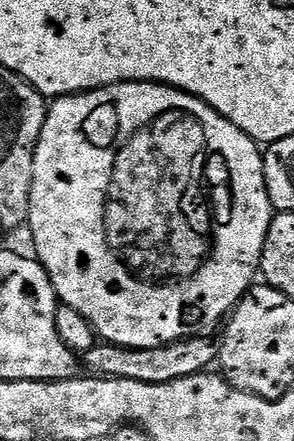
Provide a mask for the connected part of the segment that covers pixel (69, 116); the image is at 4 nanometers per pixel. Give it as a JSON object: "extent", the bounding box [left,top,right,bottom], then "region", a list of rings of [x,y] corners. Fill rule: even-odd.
{"extent":[26,80,274,348],"region":[[[131,80],[125,84],[111,84],[105,88],[95,88],[93,92],[78,92],[75,96],[61,96],[51,101],[48,117],[42,126],[42,134],[38,138],[38,146],[34,154],[32,189],[30,190],[26,228],[27,231],[32,231],[32,244],[36,247],[36,252],[34,251],[35,259],[39,260],[40,265],[46,270],[46,274],[56,291],[57,301],[60,304],[70,306],[70,310],[78,310],[78,314],[82,314],[82,318],[86,318],[86,322],[90,322],[90,326],[96,331],[97,337],[103,343],[117,344],[120,348],[165,348],[168,344],[176,344],[179,340],[188,340],[191,336],[202,336],[211,333],[213,331],[211,328],[220,319],[221,323],[231,313],[232,309],[239,304],[242,297],[248,293],[249,288],[253,287],[254,281],[257,279],[260,271],[262,250],[266,246],[266,234],[270,230],[270,222],[273,215],[274,209],[270,202],[270,194],[266,186],[266,178],[264,177],[264,152],[261,145],[251,140],[242,130],[238,130],[238,126],[234,126],[234,122],[230,122],[226,118],[219,116],[207,102],[200,100],[196,96],[192,96],[189,92],[183,92],[180,88],[173,88],[171,84],[153,84],[151,80]],[[167,112],[185,112],[186,114],[190,114],[194,118],[198,118],[198,122],[202,122],[202,126],[206,130],[206,184],[207,187],[212,187],[210,211],[214,217],[214,227],[210,237],[208,258],[193,276],[189,276],[186,280],[155,284],[133,272],[120,259],[114,249],[109,246],[108,231],[104,225],[104,207],[108,204],[108,187],[110,186],[110,178],[114,170],[118,145],[125,144],[135,132],[141,132],[146,125],[154,123],[158,117]]]}

